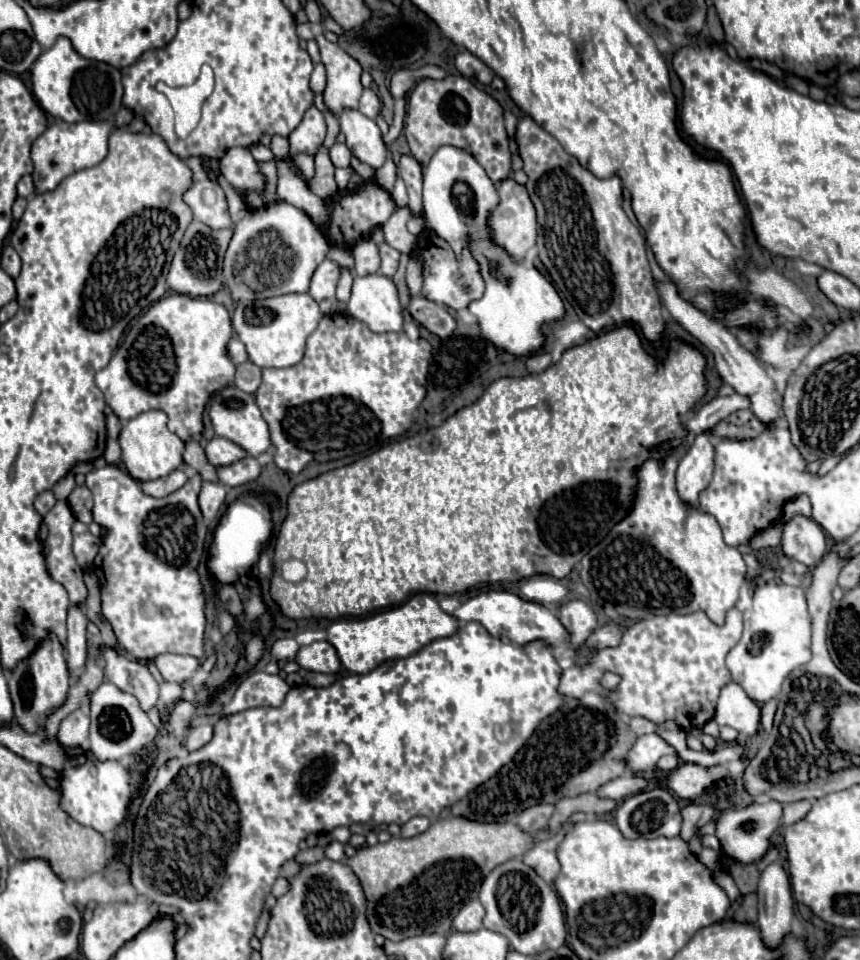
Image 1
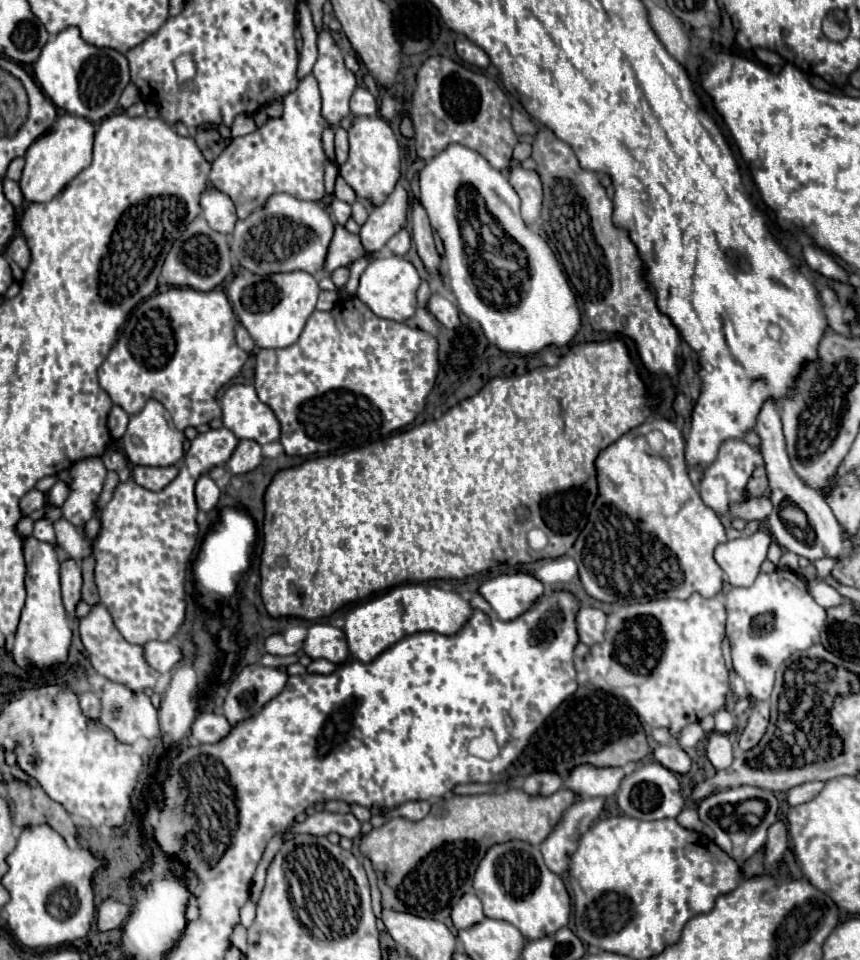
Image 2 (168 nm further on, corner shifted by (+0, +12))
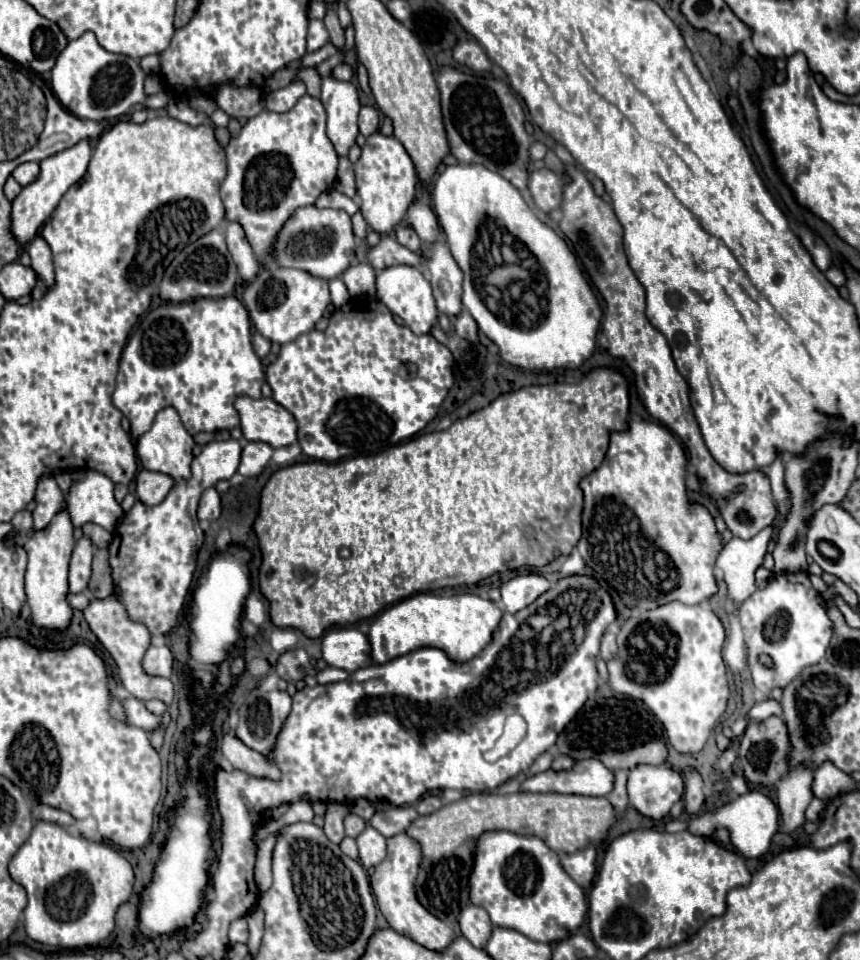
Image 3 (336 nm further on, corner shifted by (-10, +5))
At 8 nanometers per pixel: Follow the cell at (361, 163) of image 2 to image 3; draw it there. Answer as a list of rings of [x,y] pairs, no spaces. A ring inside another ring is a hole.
[[[375,133],[367,137],[363,153],[355,165],[355,179],[357,179],[357,197],[361,203],[359,207],[367,225],[381,235],[393,233],[407,215],[417,185],[415,167],[405,147],[393,135],[385,137],[381,133]]]

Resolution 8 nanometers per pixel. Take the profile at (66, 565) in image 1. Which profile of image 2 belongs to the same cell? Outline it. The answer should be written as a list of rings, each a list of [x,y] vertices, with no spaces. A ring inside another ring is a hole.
[[[57,482],[49,492],[47,492],[47,496],[49,496],[49,506],[57,506],[57,508],[61,508],[63,504],[65,504],[65,500],[67,500],[67,496],[69,496],[69,486],[65,484],[65,482]]]

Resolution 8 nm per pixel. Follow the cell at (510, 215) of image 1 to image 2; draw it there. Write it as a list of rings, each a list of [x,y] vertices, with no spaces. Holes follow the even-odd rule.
[[[513,166],[509,170],[509,184],[521,198],[521,216],[527,226],[535,226],[541,212],[543,190],[537,172],[523,170],[521,166]]]

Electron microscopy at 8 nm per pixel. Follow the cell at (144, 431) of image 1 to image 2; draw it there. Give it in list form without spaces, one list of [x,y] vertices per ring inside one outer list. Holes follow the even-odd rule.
[[[147,400],[143,410],[129,418],[127,432],[119,440],[127,460],[135,466],[171,466],[171,464],[179,464],[181,458],[183,458],[183,442],[185,442],[183,432],[175,428],[169,412],[157,400]]]

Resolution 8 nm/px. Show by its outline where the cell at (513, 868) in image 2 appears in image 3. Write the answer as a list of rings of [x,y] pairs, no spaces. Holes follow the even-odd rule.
[[[503,829],[485,831],[475,843],[469,901],[481,905],[493,925],[515,929],[539,943],[567,939],[587,915],[585,891],[567,875],[559,855],[535,835],[519,835]]]

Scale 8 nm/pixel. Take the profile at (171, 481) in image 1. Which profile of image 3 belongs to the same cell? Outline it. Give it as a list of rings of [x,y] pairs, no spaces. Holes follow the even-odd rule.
[[[141,469],[135,477],[135,495],[143,505],[153,507],[165,499],[165,495],[173,487],[173,483],[175,481],[169,475]]]

